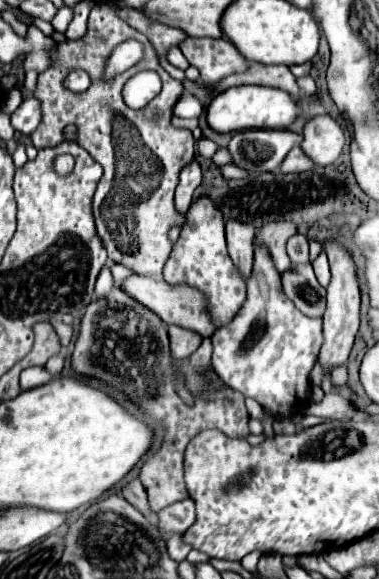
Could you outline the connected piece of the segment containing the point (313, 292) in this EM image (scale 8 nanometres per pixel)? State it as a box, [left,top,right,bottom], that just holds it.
[281,263,325,317]

